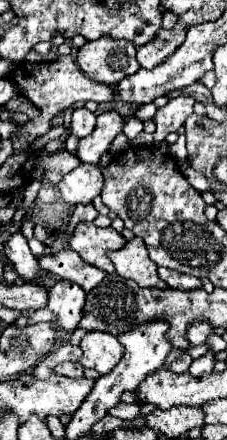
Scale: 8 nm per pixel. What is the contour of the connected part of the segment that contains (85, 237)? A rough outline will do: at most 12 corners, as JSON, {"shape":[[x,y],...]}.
{"shape":[[80,222],[70,248],[88,264],[114,274],[108,250],[124,236],[114,228]]}

